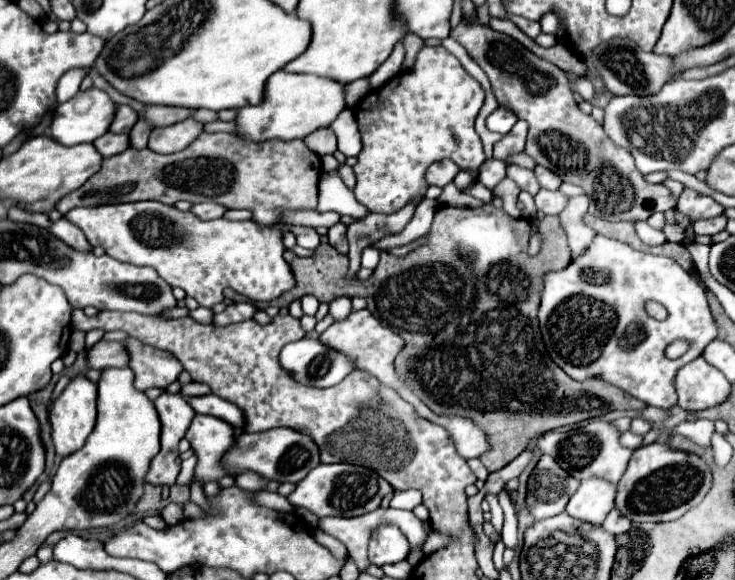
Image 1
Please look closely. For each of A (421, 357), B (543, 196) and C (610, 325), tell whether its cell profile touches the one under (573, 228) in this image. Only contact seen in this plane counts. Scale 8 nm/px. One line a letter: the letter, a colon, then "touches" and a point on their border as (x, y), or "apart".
A: touches (566, 236)
B: touches (566, 207)
C: touches (585, 248)

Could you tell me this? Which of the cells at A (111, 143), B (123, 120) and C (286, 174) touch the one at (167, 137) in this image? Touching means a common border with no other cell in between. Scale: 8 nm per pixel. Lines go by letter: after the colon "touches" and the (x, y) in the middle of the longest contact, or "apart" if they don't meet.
A: apart
B: apart
C: touches (179, 150)

